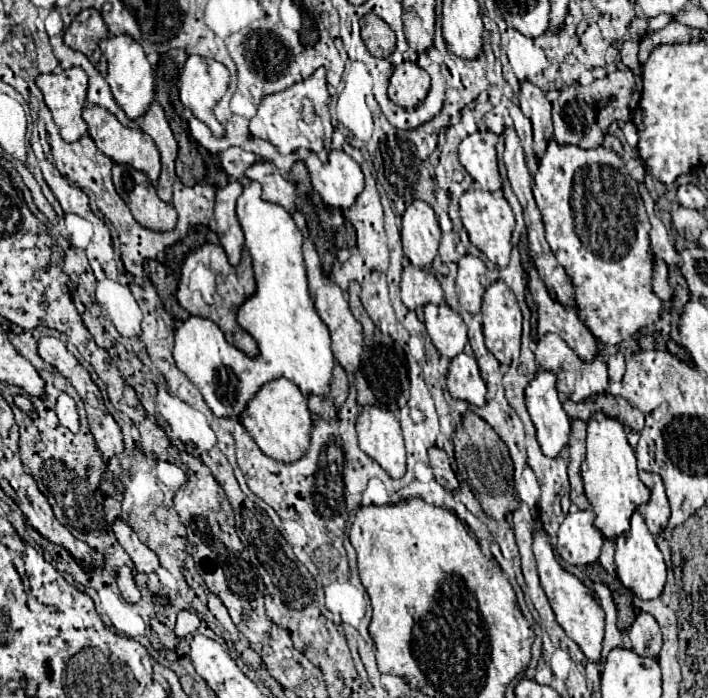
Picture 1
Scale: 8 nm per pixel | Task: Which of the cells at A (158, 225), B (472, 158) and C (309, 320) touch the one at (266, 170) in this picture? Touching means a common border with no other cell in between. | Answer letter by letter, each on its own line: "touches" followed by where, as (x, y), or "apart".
A: apart
B: apart
C: touches (270, 201)

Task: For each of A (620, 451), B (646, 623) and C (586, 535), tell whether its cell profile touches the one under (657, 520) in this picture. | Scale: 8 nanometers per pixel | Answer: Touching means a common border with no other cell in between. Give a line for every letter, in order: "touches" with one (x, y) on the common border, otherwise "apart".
A: touches (647, 489)
B: apart
C: apart

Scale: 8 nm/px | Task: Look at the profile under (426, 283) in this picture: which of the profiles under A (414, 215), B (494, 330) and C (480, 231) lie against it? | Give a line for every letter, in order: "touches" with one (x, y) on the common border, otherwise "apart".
A: touches (415, 265)
B: apart
C: apart

